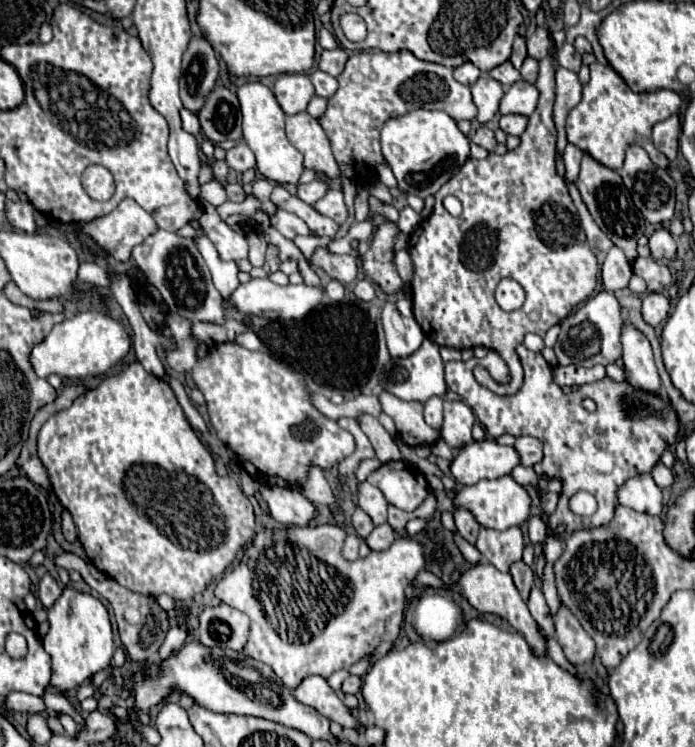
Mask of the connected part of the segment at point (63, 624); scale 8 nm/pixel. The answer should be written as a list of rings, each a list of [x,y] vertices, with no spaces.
[[[67,586],[61,598],[47,610],[47,614],[49,614],[49,632],[43,638],[43,646],[53,660],[51,686],[57,692],[79,688],[95,672],[111,664],[115,652],[111,622],[105,606],[97,598]]]

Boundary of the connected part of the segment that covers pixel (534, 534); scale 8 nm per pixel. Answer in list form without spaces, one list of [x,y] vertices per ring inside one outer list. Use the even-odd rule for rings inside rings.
[[[541,514],[529,520],[529,538],[533,544],[543,543],[548,536],[548,526]]]

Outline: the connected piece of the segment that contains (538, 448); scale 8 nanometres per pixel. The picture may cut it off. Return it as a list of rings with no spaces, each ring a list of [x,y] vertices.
[[[521,436],[515,440],[515,450],[521,456],[523,466],[533,466],[543,460],[543,442],[533,436]]]

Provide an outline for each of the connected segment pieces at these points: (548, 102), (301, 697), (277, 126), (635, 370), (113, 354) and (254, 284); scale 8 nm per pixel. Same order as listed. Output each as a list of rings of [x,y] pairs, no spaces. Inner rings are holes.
[[[551,38],[551,48],[549,48],[549,54],[539,62],[539,78],[535,82],[535,88],[539,90],[539,104],[537,104],[537,110],[529,116],[529,124],[525,128],[525,132],[521,134],[521,144],[515,148],[515,150],[509,150],[505,156],[495,156],[495,154],[489,154],[485,160],[467,160],[461,170],[435,194],[435,206],[433,206],[433,212],[431,216],[423,218],[419,222],[419,226],[413,230],[413,234],[409,236],[409,256],[411,256],[411,262],[413,262],[413,280],[411,280],[411,290],[413,290],[413,314],[415,314],[415,320],[417,324],[423,328],[425,336],[433,342],[437,342],[439,346],[451,346],[451,348],[457,348],[457,350],[463,350],[463,348],[475,348],[475,346],[485,346],[485,348],[493,348],[501,358],[503,362],[507,364],[509,368],[509,376],[511,380],[507,384],[499,384],[499,382],[481,382],[485,388],[489,388],[491,392],[495,394],[515,394],[519,388],[521,388],[521,382],[523,382],[523,368],[517,360],[517,354],[515,354],[515,346],[517,344],[523,344],[523,338],[525,334],[533,332],[533,334],[539,334],[539,336],[545,336],[545,332],[553,326],[553,324],[559,324],[569,312],[573,306],[577,306],[579,302],[587,300],[589,294],[595,290],[597,286],[597,274],[599,274],[599,264],[597,264],[597,258],[593,254],[593,250],[587,246],[587,240],[585,240],[585,232],[583,228],[579,226],[579,212],[569,196],[569,190],[567,190],[567,184],[565,180],[557,174],[555,170],[555,144],[557,144],[557,130],[555,130],[555,122],[553,122],[553,102],[555,102],[555,68],[557,68],[557,48],[555,48],[555,40]],[[447,194],[453,194],[461,200],[463,204],[463,214],[459,218],[451,218],[451,214],[443,208],[443,198]],[[503,278],[513,278],[513,280],[519,280],[527,298],[525,298],[525,304],[515,310],[515,312],[505,312],[497,306],[495,302],[495,288],[499,284],[499,280]]]
[[[309,676],[299,684],[299,688],[293,690],[295,700],[301,704],[307,704],[315,708],[319,714],[323,714],[329,720],[339,722],[341,726],[351,726],[359,730],[357,718],[351,716],[345,708],[345,704],[339,700],[339,696],[331,690],[331,686],[321,676]]]
[[[247,82],[237,90],[243,114],[243,140],[257,156],[259,172],[277,184],[299,184],[303,174],[303,156],[293,148],[285,136],[285,112],[277,104],[273,92],[261,82]]]
[[[627,324],[623,328],[621,344],[623,344],[625,370],[629,372],[629,384],[633,388],[643,388],[645,392],[661,392],[659,374],[653,364],[653,352],[649,340],[639,330]]]
[[[79,312],[61,324],[55,324],[51,332],[31,348],[31,364],[41,378],[57,374],[61,378],[85,378],[105,374],[113,364],[117,364],[131,346],[131,338],[123,324],[101,312]]]
[[[253,278],[247,284],[239,284],[239,288],[225,300],[231,306],[235,306],[241,314],[249,314],[249,316],[261,316],[261,318],[269,318],[269,320],[299,320],[303,318],[307,312],[311,312],[323,298],[323,288],[311,288],[305,284],[299,286],[277,286],[267,278]]]

